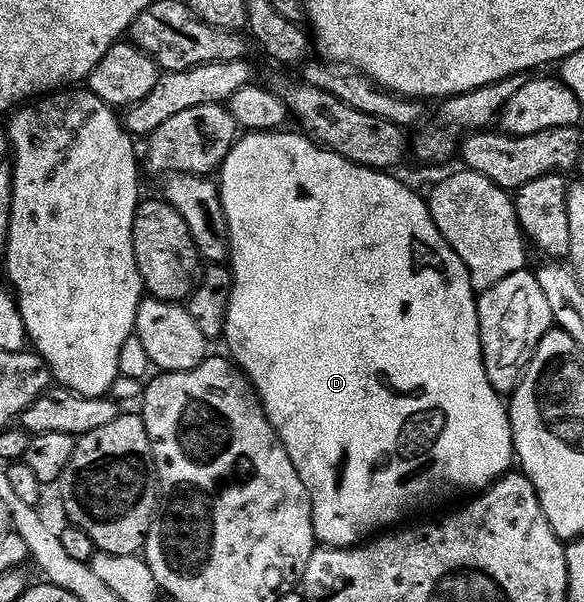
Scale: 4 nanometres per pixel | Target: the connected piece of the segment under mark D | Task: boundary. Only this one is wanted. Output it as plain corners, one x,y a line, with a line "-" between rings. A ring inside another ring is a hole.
249,133
238,138
219,172
219,194
229,226
229,259
233,273
233,292
223,339
229,342
228,354
232,362
252,383
269,424
276,429
303,485
307,485
307,493
313,502
314,536
320,542
322,539
326,548
353,549
362,541
389,529
384,527
419,510
421,499
444,487
484,493
494,483
506,478
511,471
509,466
515,463
513,426
508,406
487,377
481,352
477,299
469,270
453,252
453,246
439,233
428,202
399,180
392,179
392,174
355,165
334,151
318,147
304,134
285,134

